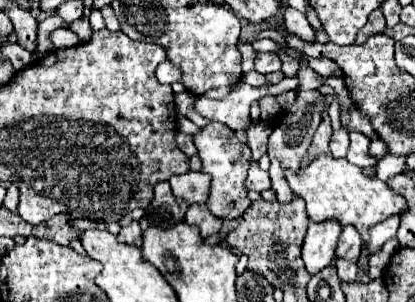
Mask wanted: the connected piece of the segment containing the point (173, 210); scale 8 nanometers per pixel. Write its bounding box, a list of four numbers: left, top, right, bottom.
[145,182,189,228]

